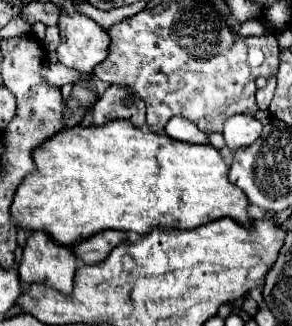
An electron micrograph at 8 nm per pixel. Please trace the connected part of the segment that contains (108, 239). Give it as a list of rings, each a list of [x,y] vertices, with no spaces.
[[[105,230],[99,232],[91,238],[87,238],[85,242],[73,246],[73,252],[77,258],[83,260],[83,264],[99,264],[101,260],[105,260],[109,256],[109,252],[121,242],[125,240],[125,232],[113,232],[113,230]]]

